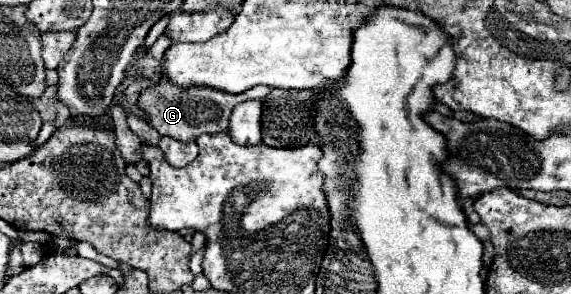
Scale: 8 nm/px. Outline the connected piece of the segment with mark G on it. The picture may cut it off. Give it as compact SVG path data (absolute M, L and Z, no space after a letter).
M159 80L159 84L149 86L139 96L139 106L147 112L151 126L161 136L171 136L175 140L181 140L185 144L195 142L201 134L213 134L223 132L229 126L229 116L233 112L233 106L245 102L245 100L265 100L269 94L269 88L255 86L247 92L241 92L239 96L231 96L227 92L219 92L213 88L177 88L167 80Z

